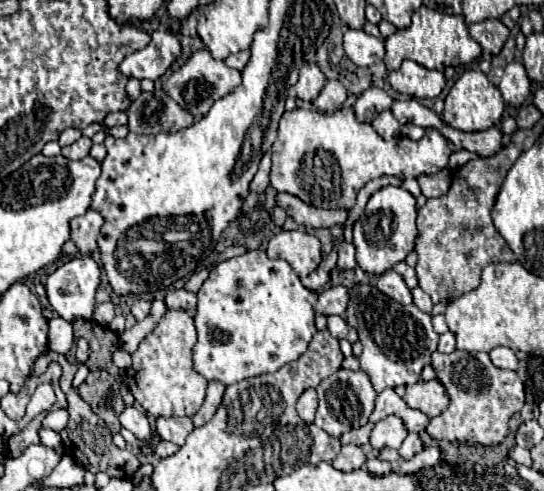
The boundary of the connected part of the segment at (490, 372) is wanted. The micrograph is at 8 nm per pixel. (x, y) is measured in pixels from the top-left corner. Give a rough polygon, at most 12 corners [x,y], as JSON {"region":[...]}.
{"region":[[434,352],[450,394],[436,440],[500,444],[524,406],[516,372],[486,352]]}

